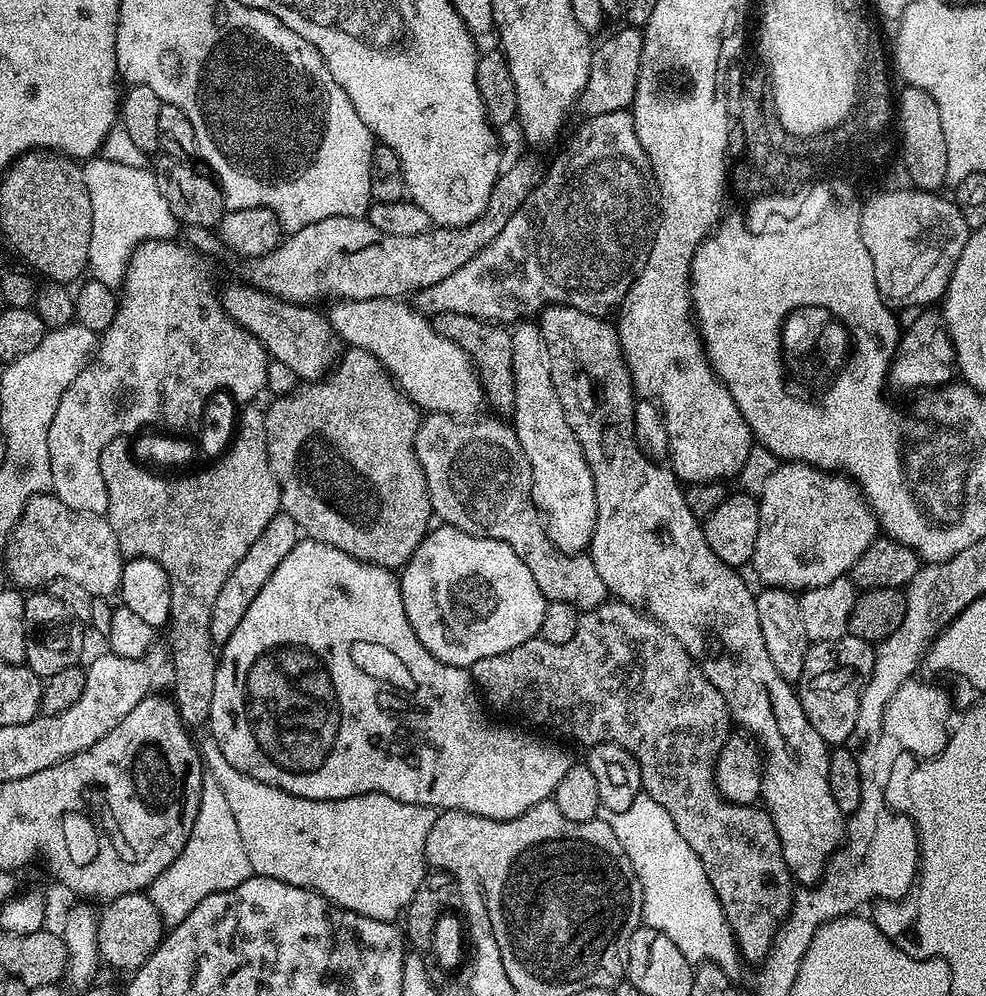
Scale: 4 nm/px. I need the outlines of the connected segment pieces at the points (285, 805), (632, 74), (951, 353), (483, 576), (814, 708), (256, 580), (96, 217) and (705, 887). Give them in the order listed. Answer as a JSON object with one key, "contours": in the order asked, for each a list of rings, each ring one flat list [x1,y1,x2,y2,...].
{"contours":[[[211,731,201,732,204,733,200,740,198,736,200,759,204,762,207,775,212,776,226,793,238,825,238,834,242,834,242,846,246,846,246,858,250,858,255,875,317,892,330,903,366,918,396,922,405,915,405,908,426,875,426,834,430,834,430,826,434,826,437,809,428,808,425,804,403,804,398,802,398,798,377,792,337,800,311,800,295,796,266,782,258,782,250,778,250,774,242,774,242,770,234,770,234,766,226,762,226,754,218,750,218,742]],[[624,26,621,32,608,36,592,50,590,74,578,101,578,112,587,118,598,114,623,112,631,109,632,99,638,86,638,70,642,58,644,34,639,27]],[[932,310,921,311,917,316,920,317,909,328,903,329,900,343,896,346,896,354,892,357,892,366,888,369,887,378,887,383,891,387,893,384,898,391,914,392,913,394,919,393,921,390,949,385,953,383,958,372,956,351,941,317,937,313,935,316]],[[433,527,423,542,399,573,402,606,418,642,434,654,436,660,446,662,455,668,471,669,474,662,482,658,494,658,494,654,506,654,522,642,530,642,540,635,543,614,549,601,544,599,534,574,526,567,526,562,506,546,501,540,478,538,457,528]],[[851,634,836,641,809,643,798,681,798,695,802,710,806,710,806,718,810,718,810,726,822,734,828,745,847,745,851,741,854,726,858,722,860,699,872,676,875,661,876,648]],[[282,510,277,516,270,518,266,530,262,530,254,546,246,550,242,562,238,562,238,566,230,570,230,578,226,578,226,583,222,585,222,590,214,601,214,610,210,618,210,634,217,645,223,646,230,638,230,634,234,634,238,622,242,622,242,614,246,614,246,610,250,610,250,602,258,598,258,590,262,590,262,586,270,582,270,574,278,570,278,562,282,562,282,558,286,558,286,554,294,550,294,546,301,538,300,528,294,522,294,518,290,518,290,514]],[[102,157,90,158,82,166,91,210,87,269,97,285,116,290,123,285,125,270,133,250,148,240,173,239,179,231,180,223,160,194,151,169]],[[639,795,630,802,627,810,615,812,600,808,599,819,605,820,614,830,614,838,618,838,622,850,626,850,626,858,630,858,630,866,634,866,634,874,638,874,638,882,642,882,642,924,660,930,678,946,685,958,693,966,713,964,731,978,738,977,742,961,736,947,736,939,726,922,726,914,718,902,718,894,714,894,714,886,710,886,710,878,706,878,706,870,702,870,702,862,698,862,698,854,690,850,686,838,678,834,678,826,674,826,674,818,654,802,654,798]]]}

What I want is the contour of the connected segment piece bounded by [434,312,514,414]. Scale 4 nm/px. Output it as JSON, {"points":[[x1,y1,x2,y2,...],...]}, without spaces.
{"points":[[453,312,435,313,434,323,442,338,454,342,472,360,480,376,480,385,484,387,487,407,492,407,496,411,493,413,496,414,511,413,514,406,514,362,510,358,511,331,490,320,479,320,473,316]]}

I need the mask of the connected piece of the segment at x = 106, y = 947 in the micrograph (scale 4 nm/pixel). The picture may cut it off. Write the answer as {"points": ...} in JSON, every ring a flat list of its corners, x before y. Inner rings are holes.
{"points":[[144,892,122,894,107,901,99,909,97,928,101,961,125,974,137,972,148,961,150,954,158,950,166,935,164,923,154,907,154,902,150,902]]}

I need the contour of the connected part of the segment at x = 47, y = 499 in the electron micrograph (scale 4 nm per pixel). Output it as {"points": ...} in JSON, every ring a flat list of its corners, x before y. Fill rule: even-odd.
{"points":[[51,494,36,496,24,507,2,557,8,580,21,590,39,589,54,578,70,578,93,598,115,597,119,593,125,561,120,555,118,538,114,538,114,530,110,530,104,516,70,510,70,506]]}

